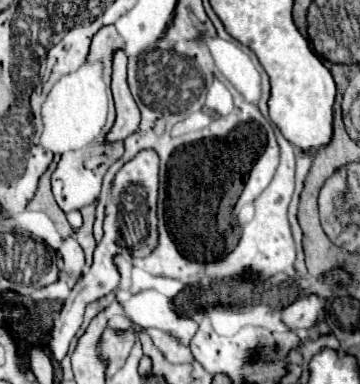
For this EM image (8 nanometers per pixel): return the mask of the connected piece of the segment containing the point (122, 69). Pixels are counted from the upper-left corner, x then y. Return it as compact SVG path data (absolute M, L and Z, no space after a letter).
M116 49L112 57L112 97L116 107L116 121L106 135L108 143L124 141L140 125L140 109L136 107L136 101L128 89L127 64L128 58L124 49Z

